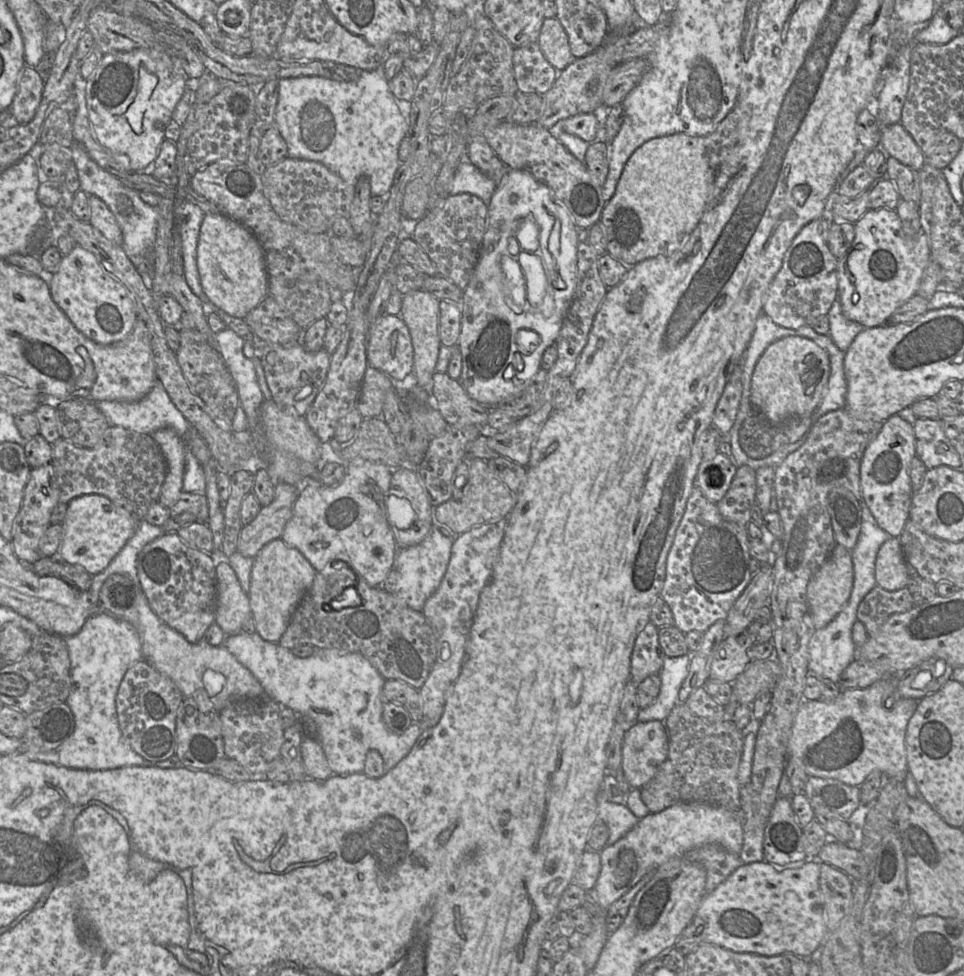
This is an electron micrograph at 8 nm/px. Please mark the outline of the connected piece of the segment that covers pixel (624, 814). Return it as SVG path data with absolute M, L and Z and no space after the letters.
M601 789L597 794L598 821L604 822L609 829L606 846L613 845L629 832L639 819L624 803L608 801Z

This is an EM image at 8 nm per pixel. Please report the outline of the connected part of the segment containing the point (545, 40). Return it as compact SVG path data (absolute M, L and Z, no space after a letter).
M544 17L537 43L547 61L557 71L563 70L574 60L568 36L556 17Z

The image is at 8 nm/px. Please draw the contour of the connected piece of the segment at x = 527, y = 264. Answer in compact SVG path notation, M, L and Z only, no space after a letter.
M524 251L517 254L518 264L523 266L527 301L538 307L546 295L547 278L538 253Z

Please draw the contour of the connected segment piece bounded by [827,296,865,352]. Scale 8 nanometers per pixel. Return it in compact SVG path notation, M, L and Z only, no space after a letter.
M838 296L827 317L829 320L829 335L842 352L847 351L855 337L865 329L862 324L849 320L843 315Z

